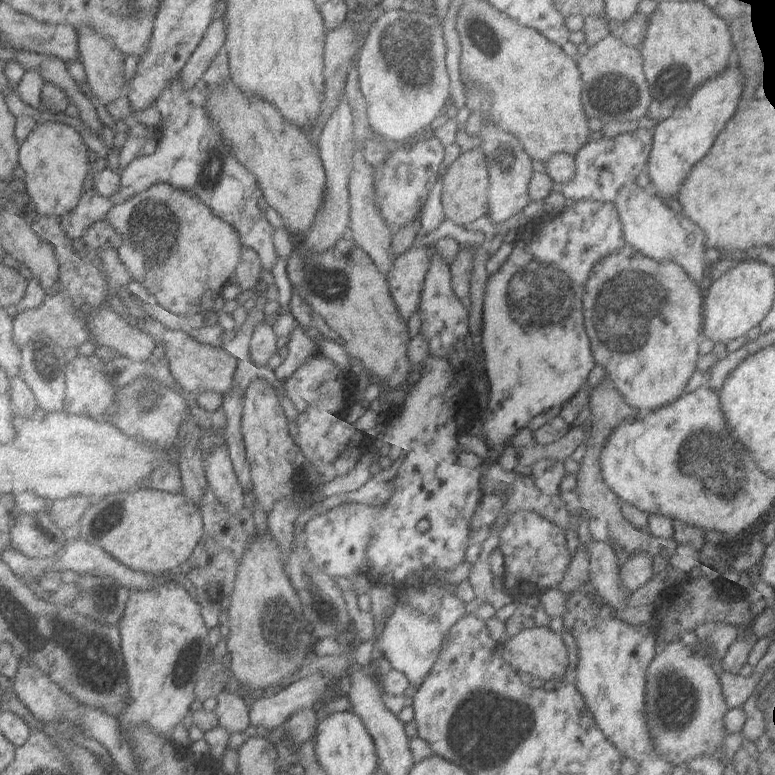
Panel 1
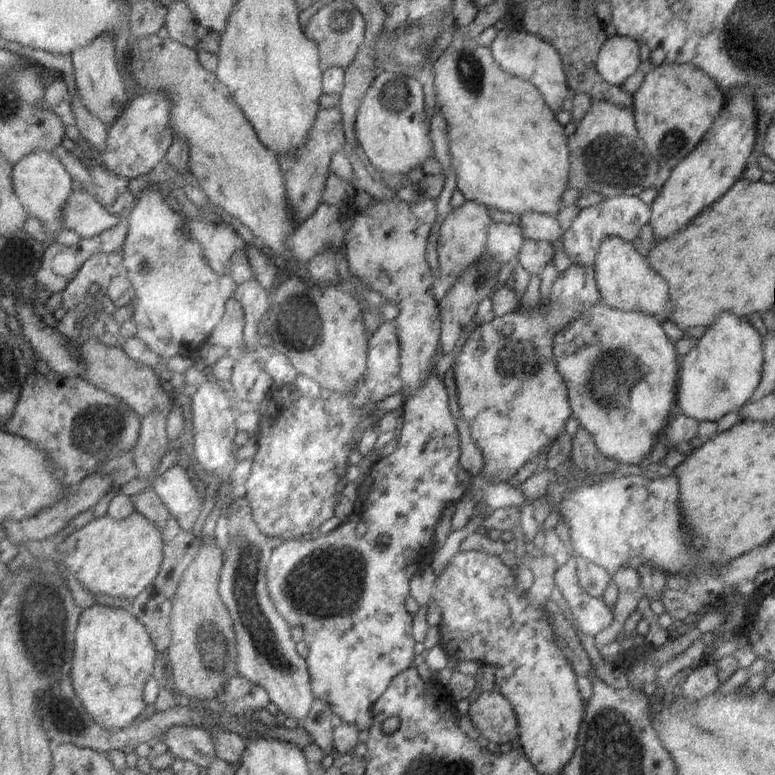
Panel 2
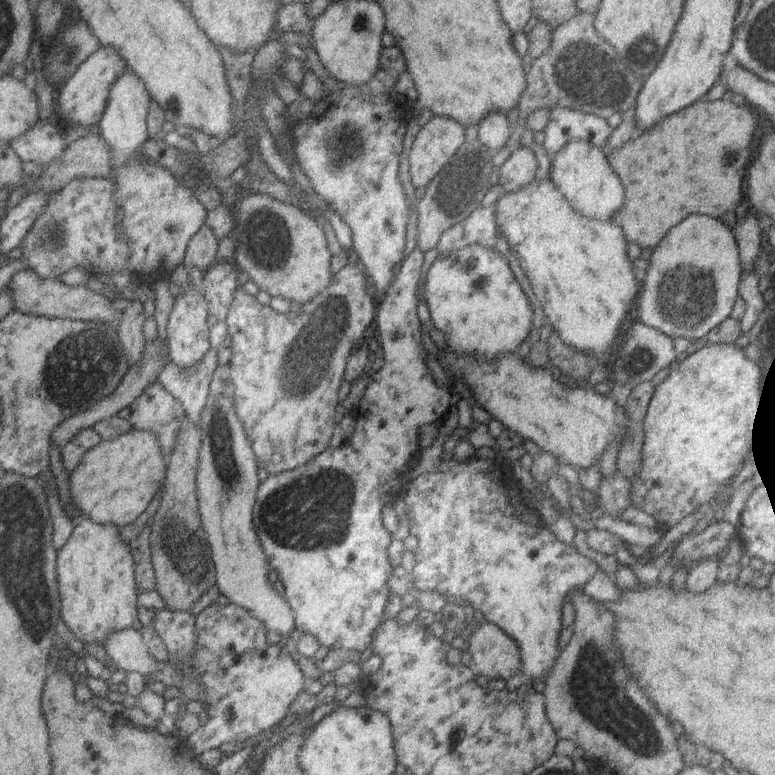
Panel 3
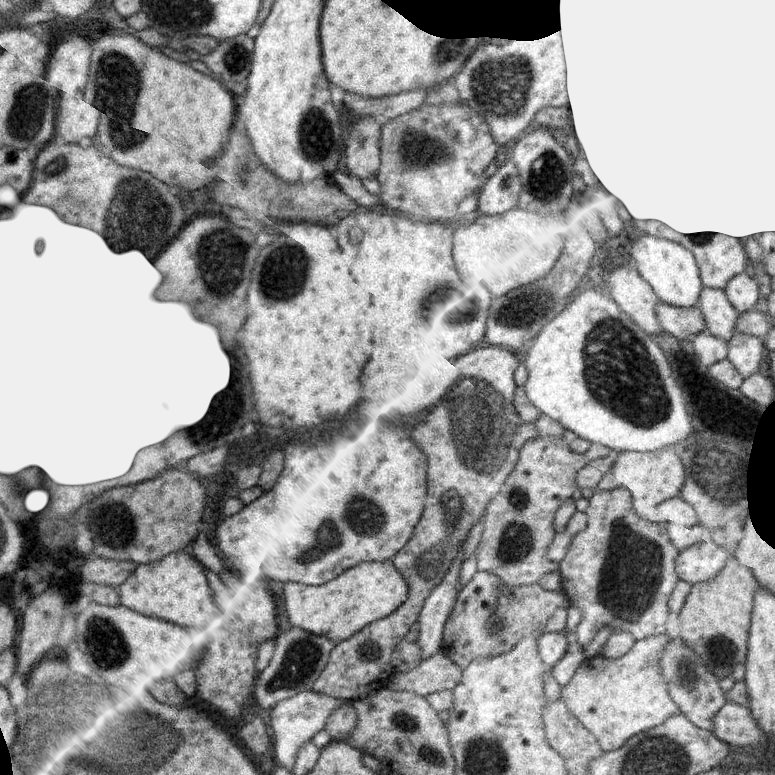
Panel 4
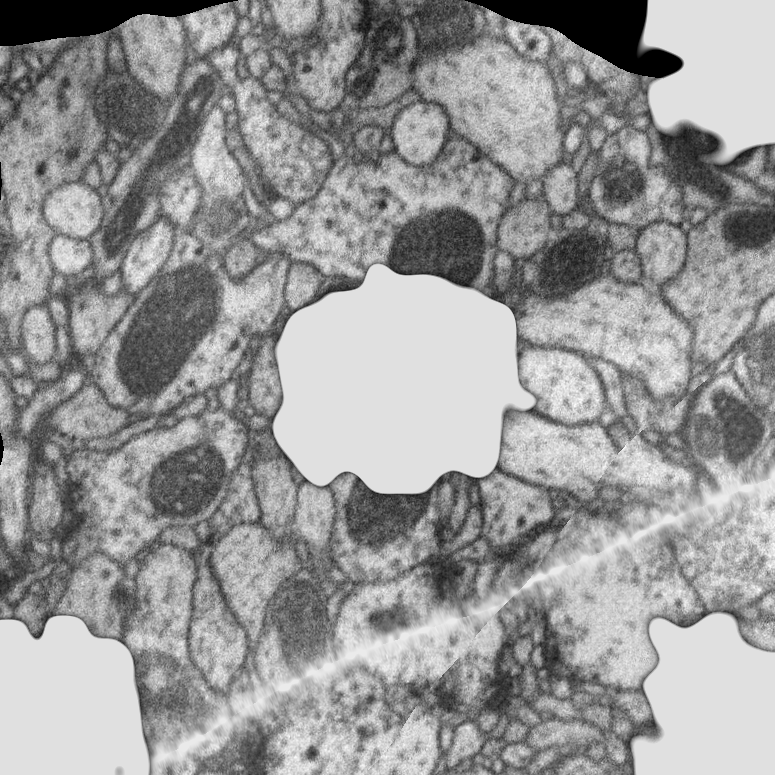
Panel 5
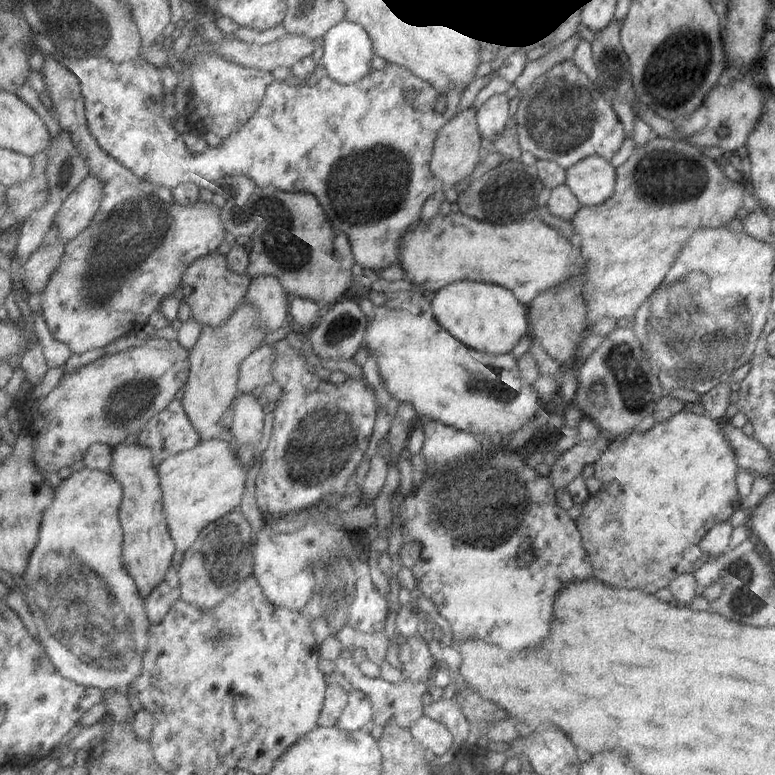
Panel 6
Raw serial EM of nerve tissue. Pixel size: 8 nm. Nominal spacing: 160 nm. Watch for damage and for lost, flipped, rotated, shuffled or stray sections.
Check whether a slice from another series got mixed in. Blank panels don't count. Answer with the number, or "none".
4

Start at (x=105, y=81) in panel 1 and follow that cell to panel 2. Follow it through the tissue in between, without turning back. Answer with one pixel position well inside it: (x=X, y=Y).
(x=98, y=81)

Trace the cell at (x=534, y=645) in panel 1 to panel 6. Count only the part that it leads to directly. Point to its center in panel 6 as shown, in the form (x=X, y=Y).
(x=553, y=756)

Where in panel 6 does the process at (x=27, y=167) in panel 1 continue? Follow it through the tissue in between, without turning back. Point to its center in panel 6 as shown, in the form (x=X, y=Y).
(x=5, y=117)

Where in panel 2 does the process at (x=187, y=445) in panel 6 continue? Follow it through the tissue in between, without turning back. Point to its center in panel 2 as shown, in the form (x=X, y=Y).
(x=175, y=490)

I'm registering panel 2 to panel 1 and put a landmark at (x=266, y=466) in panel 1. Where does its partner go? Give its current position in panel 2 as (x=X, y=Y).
(x=222, y=506)

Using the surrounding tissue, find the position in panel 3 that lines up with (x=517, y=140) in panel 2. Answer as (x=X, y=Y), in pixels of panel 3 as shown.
(x=489, y=62)

